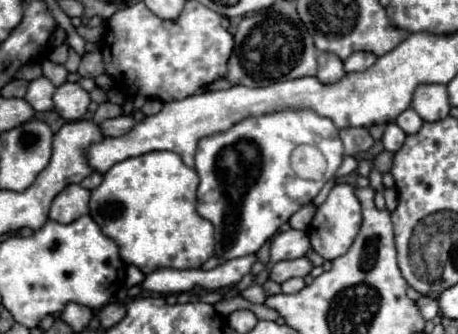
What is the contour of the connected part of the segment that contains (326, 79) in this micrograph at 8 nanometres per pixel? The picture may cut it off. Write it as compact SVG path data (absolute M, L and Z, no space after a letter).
M319 51L317 61L319 61L317 77L319 77L321 83L335 83L335 81L339 81L345 75L343 61L335 53L321 53Z

